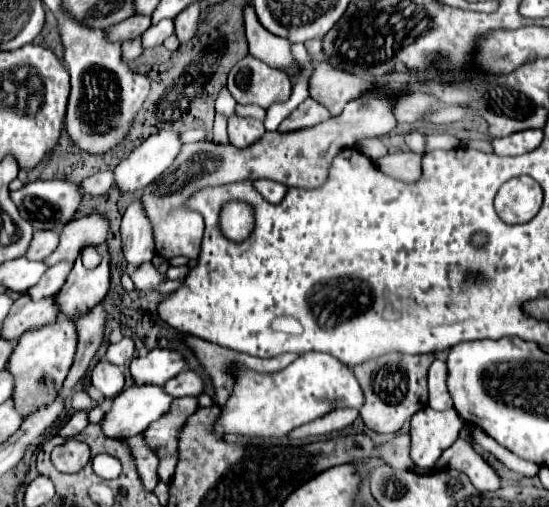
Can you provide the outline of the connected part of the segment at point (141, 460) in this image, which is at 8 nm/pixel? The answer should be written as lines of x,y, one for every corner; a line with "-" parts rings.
142,434
124,438
124,442
128,442
128,446
132,446
132,454
136,458
136,466
140,470
146,490
154,490
154,486
158,484
158,464
160,464
158,454
144,442

